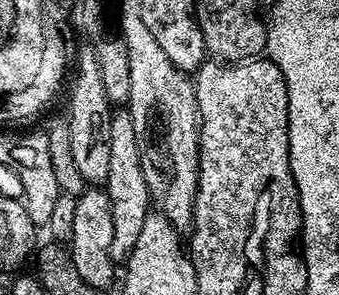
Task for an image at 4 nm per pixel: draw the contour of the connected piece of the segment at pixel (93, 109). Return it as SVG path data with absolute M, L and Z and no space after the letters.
M83 45L79 51L77 75L71 89L69 109L67 122L71 133L71 150L74 153L75 165L86 184L104 184L111 161L113 104L106 95L103 79L99 72L99 63L95 57L94 49L90 45Z

